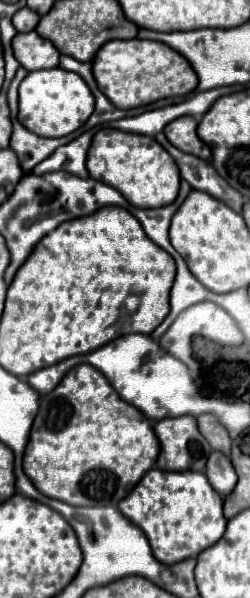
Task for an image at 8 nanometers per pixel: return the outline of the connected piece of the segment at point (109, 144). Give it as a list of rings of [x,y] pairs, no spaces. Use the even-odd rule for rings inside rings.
[[[104,127],[96,131],[92,139],[92,147],[88,149],[86,167],[92,179],[102,181],[116,191],[120,191],[126,201],[134,207],[162,207],[176,199],[180,189],[180,173],[174,159],[164,151],[154,137],[124,133],[112,127]]]

